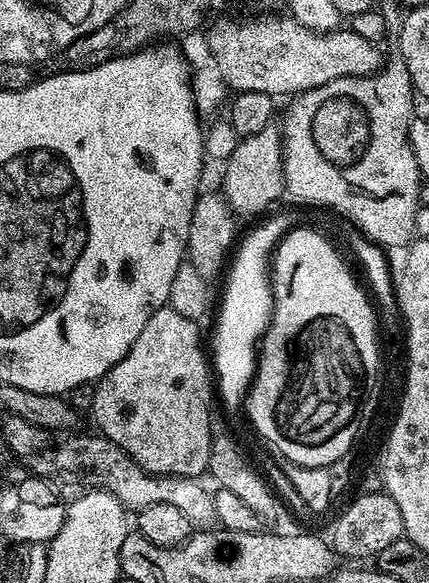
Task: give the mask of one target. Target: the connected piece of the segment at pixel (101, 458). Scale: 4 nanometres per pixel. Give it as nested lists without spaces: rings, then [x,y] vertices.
[[[76,434],[61,435],[59,437],[61,440],[57,442],[56,449],[54,449],[55,444],[51,449],[51,452],[53,451],[52,464],[66,479],[73,480],[76,484],[84,484],[82,486],[91,486],[93,489],[104,489],[118,498],[125,509],[128,510],[139,510],[146,506],[154,506],[154,502],[170,502],[170,506],[178,506],[178,510],[182,510],[182,514],[186,514],[186,518],[190,518],[193,529],[208,530],[216,524],[212,492],[209,489],[204,489],[200,485],[199,479],[191,476],[156,476],[142,466],[138,466],[138,462],[134,462],[134,458],[130,458],[130,454],[126,454],[126,450],[122,450],[114,441],[106,439],[103,434],[95,434],[96,436],[72,435]]]

